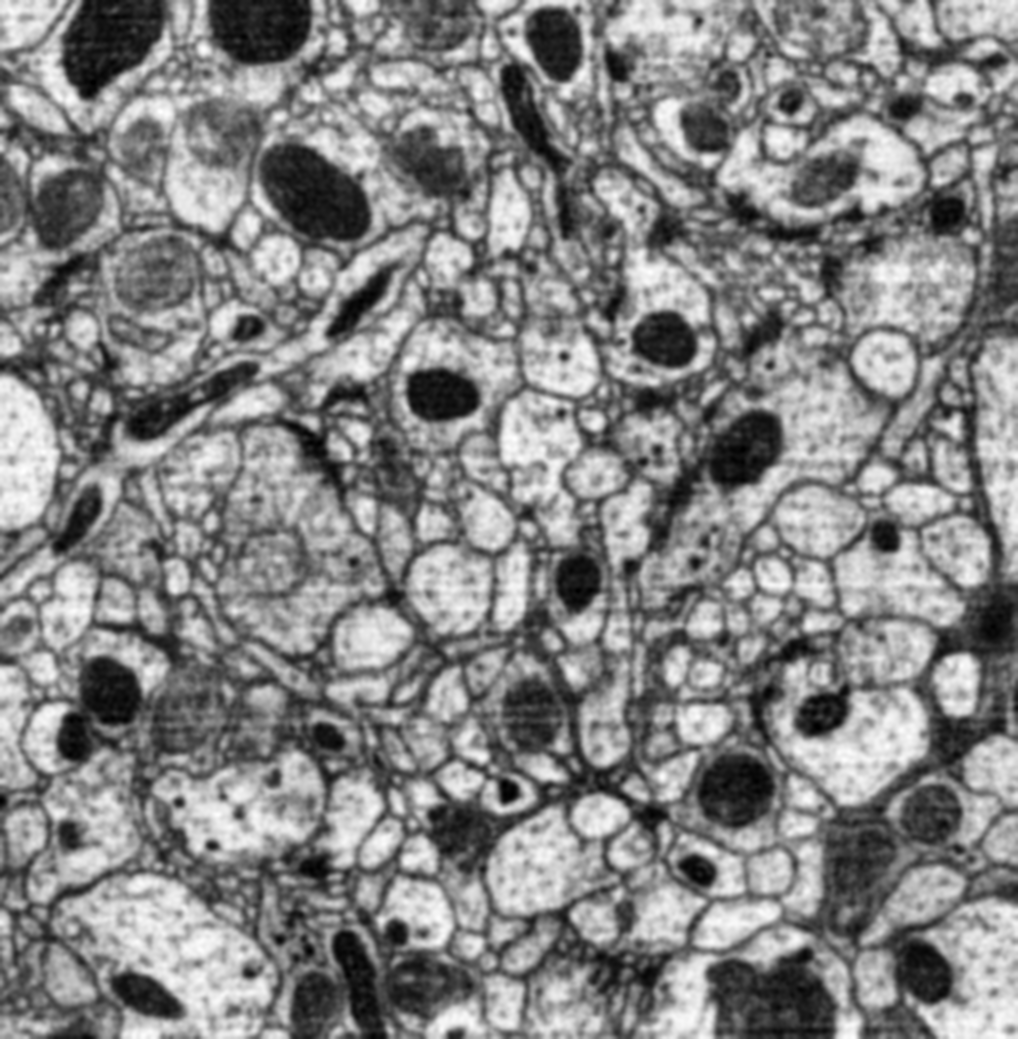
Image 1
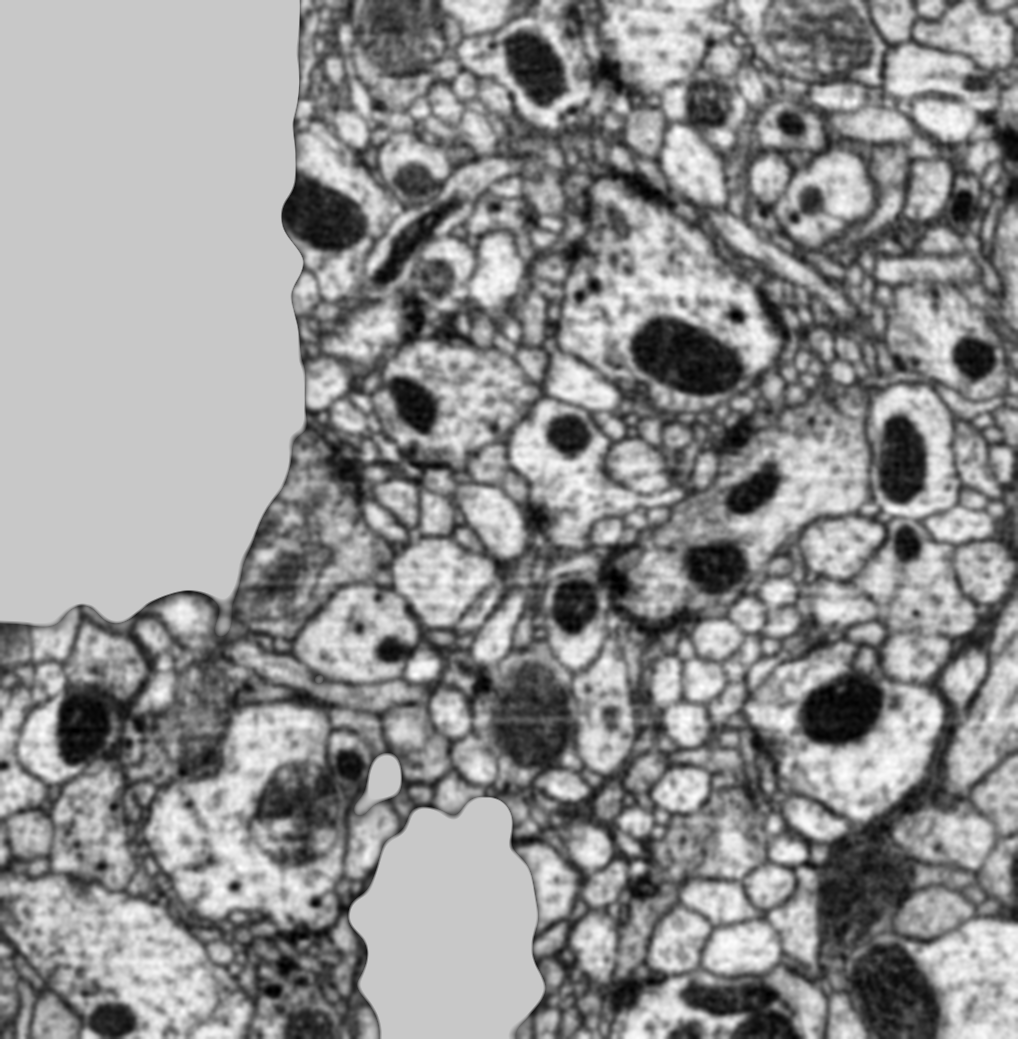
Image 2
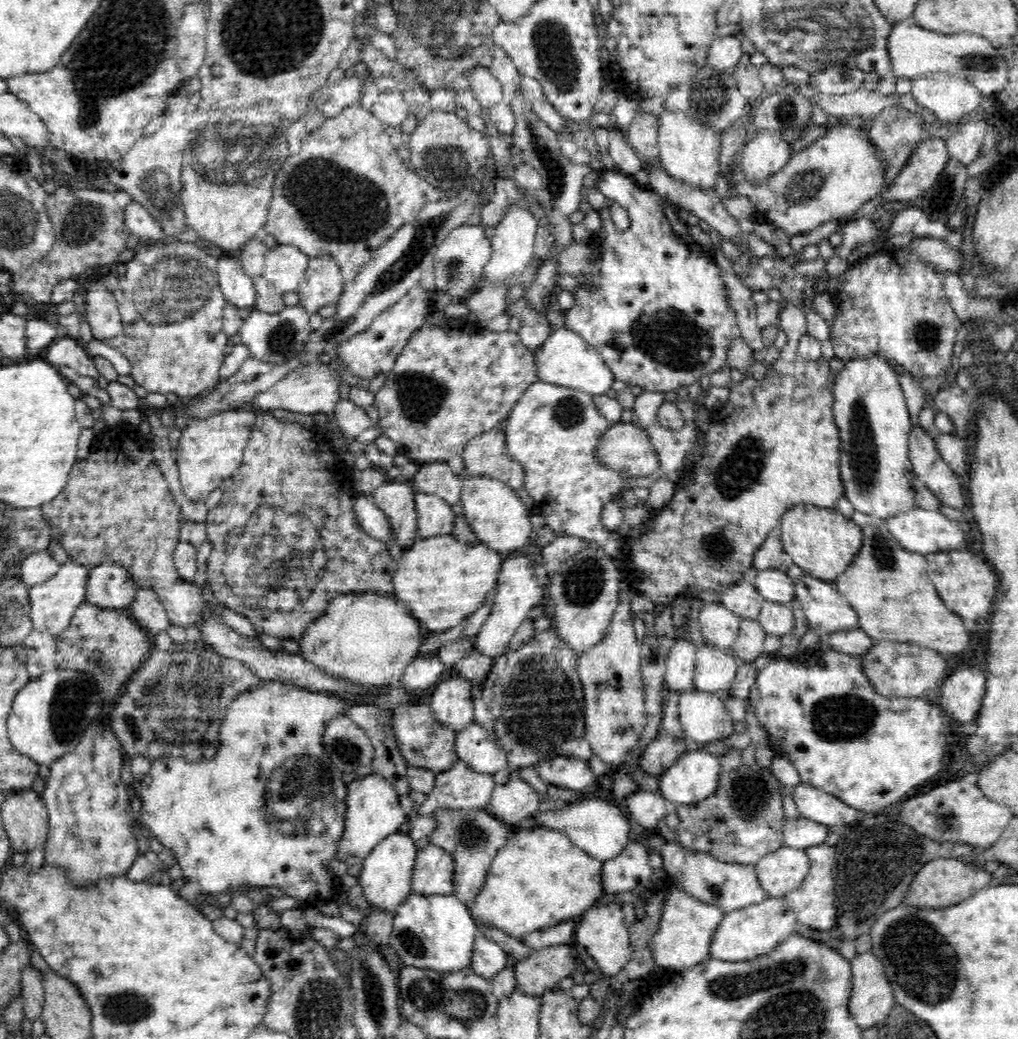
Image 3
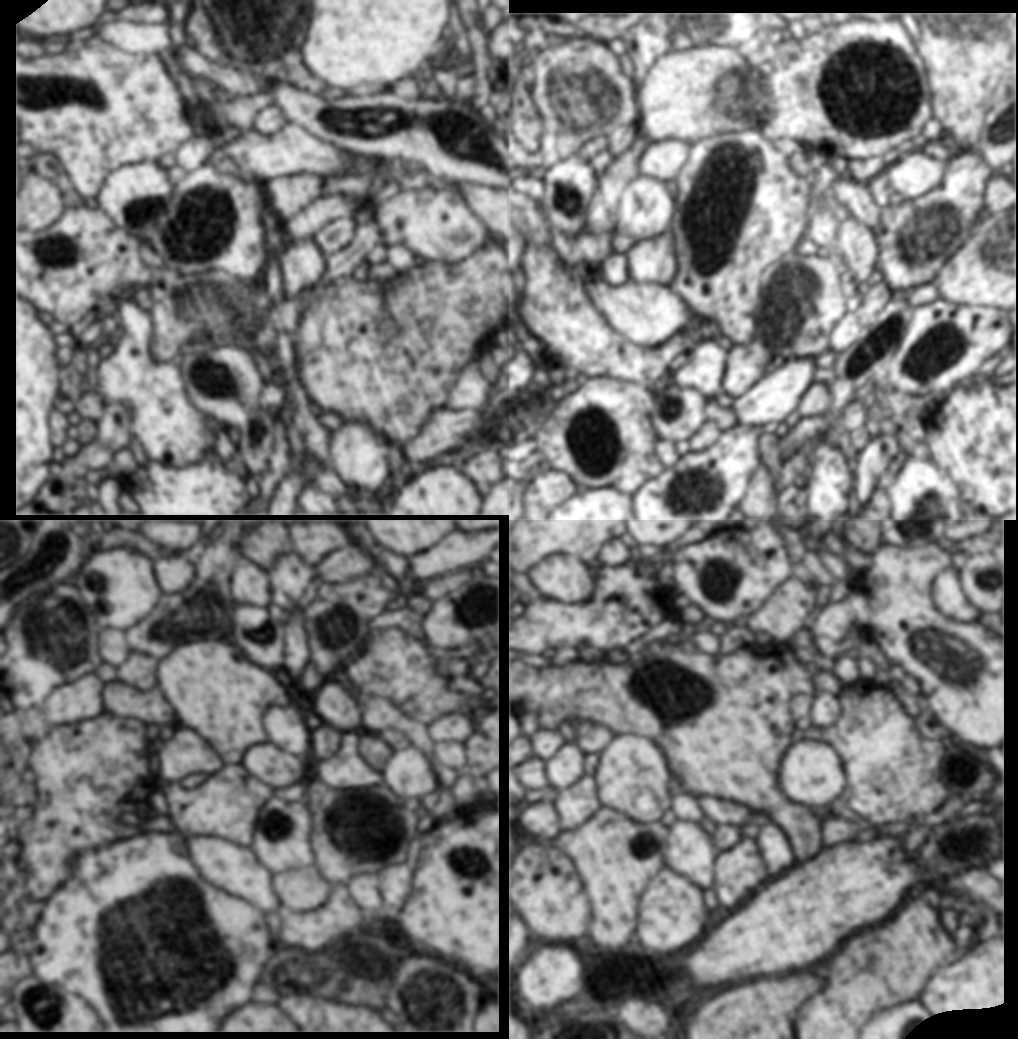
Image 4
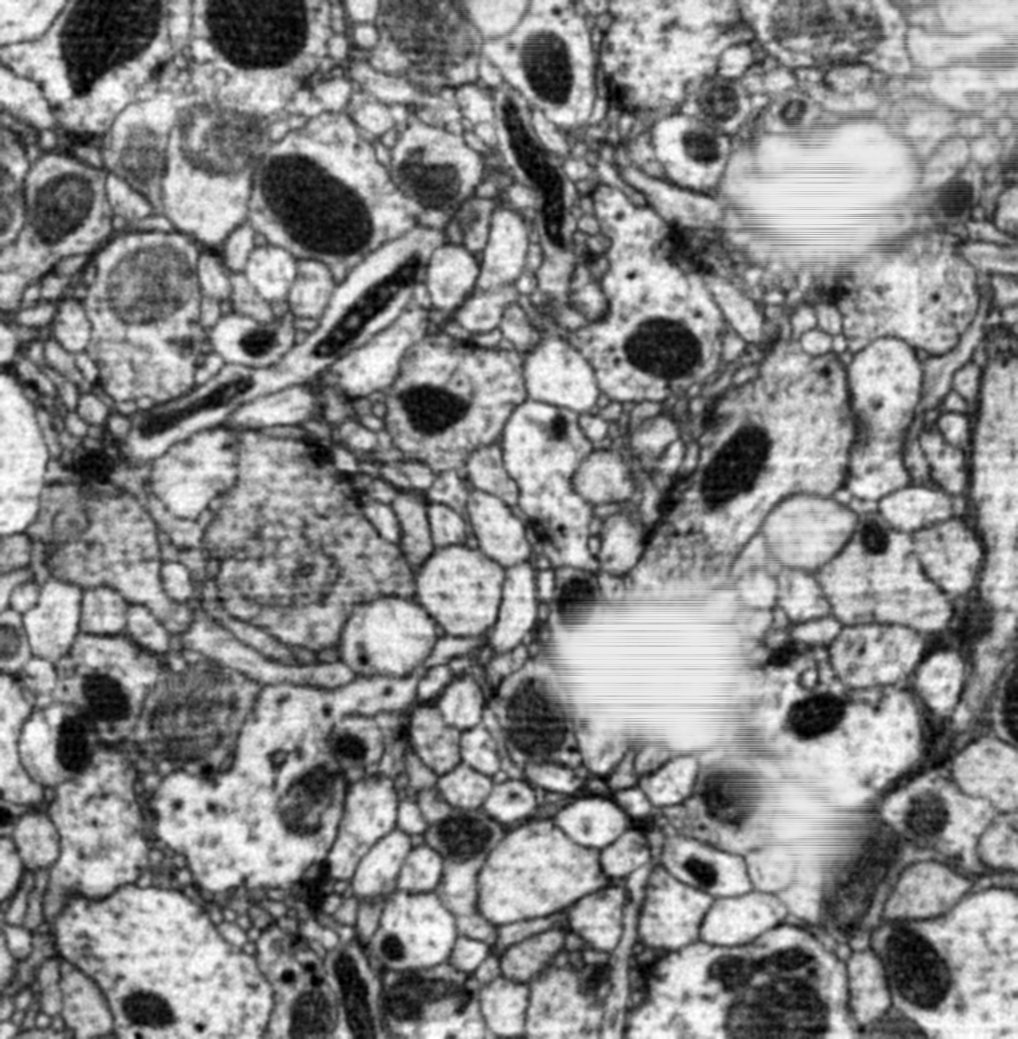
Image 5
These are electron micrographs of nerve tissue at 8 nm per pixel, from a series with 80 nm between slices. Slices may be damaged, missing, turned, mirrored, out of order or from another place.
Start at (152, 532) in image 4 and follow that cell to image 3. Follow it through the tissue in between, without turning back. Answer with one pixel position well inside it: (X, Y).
(386, 879)

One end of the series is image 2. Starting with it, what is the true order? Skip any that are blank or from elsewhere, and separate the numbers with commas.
2, 3, 5, 1, 4

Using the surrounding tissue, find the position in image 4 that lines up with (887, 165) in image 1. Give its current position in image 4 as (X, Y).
(980, 699)

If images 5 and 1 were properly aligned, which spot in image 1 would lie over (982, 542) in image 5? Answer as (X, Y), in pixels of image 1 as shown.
(990, 540)

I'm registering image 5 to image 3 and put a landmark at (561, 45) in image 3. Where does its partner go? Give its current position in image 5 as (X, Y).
(555, 66)

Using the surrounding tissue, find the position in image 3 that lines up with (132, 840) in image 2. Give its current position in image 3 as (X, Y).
(132, 823)

